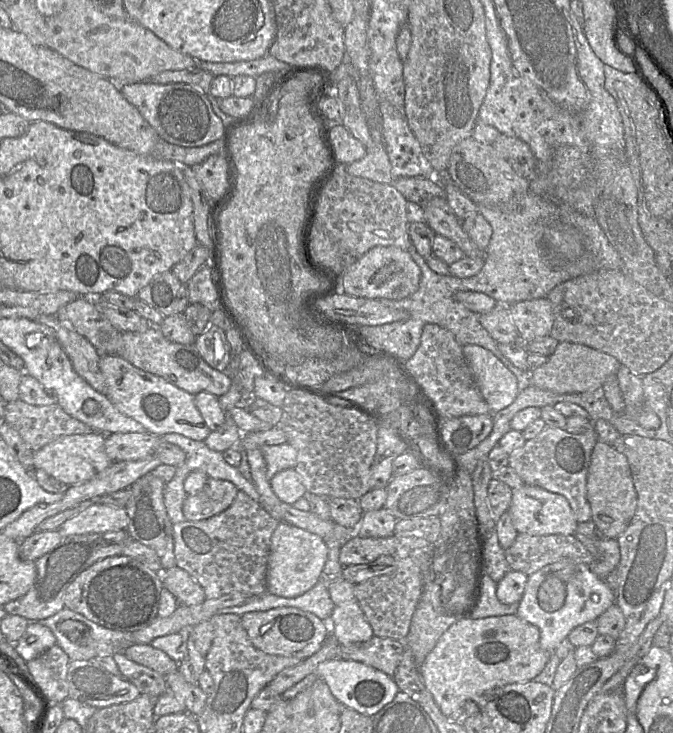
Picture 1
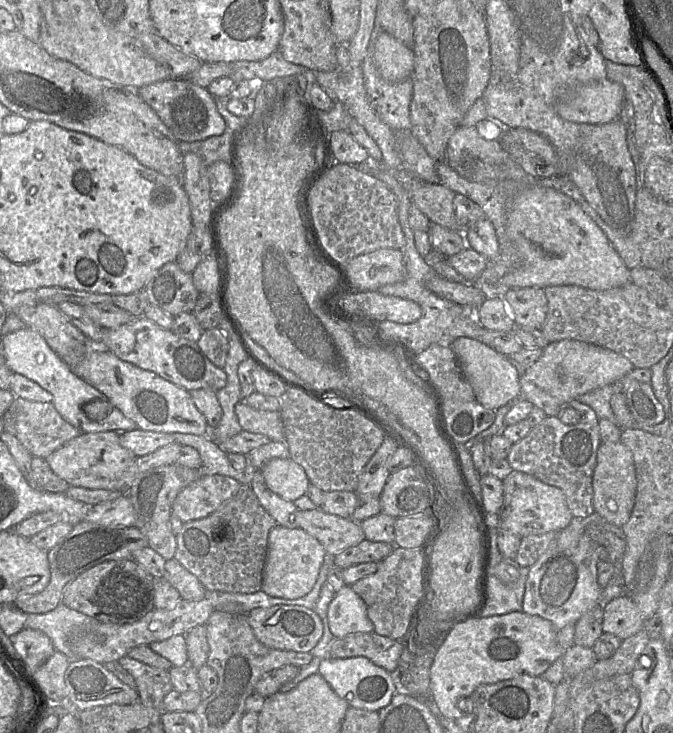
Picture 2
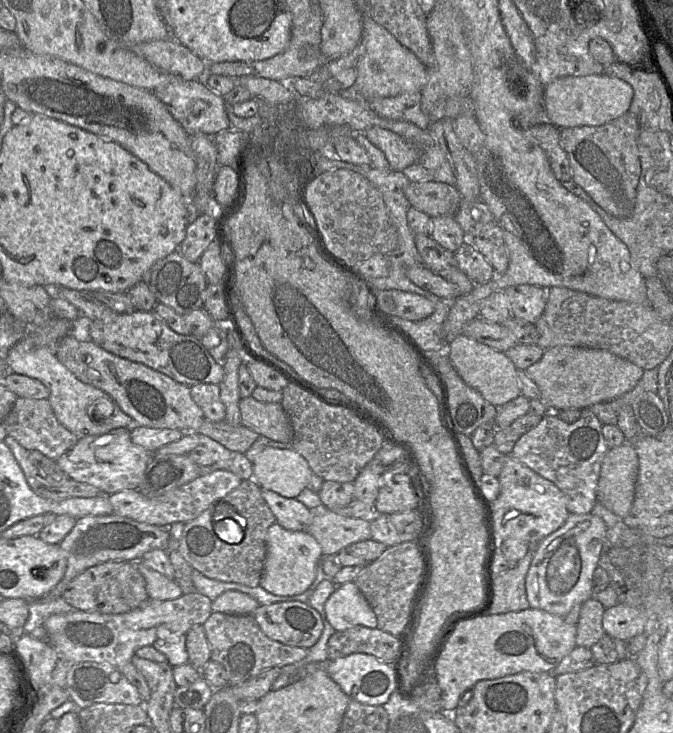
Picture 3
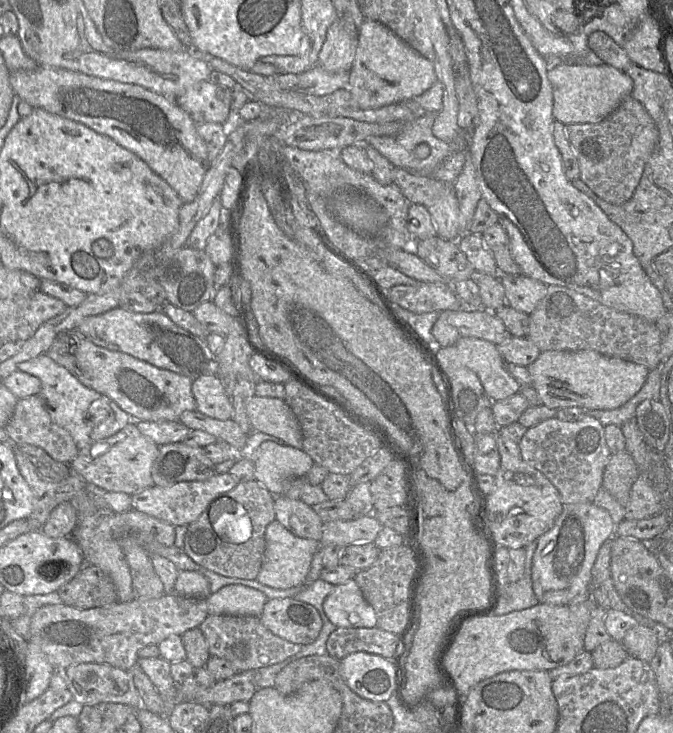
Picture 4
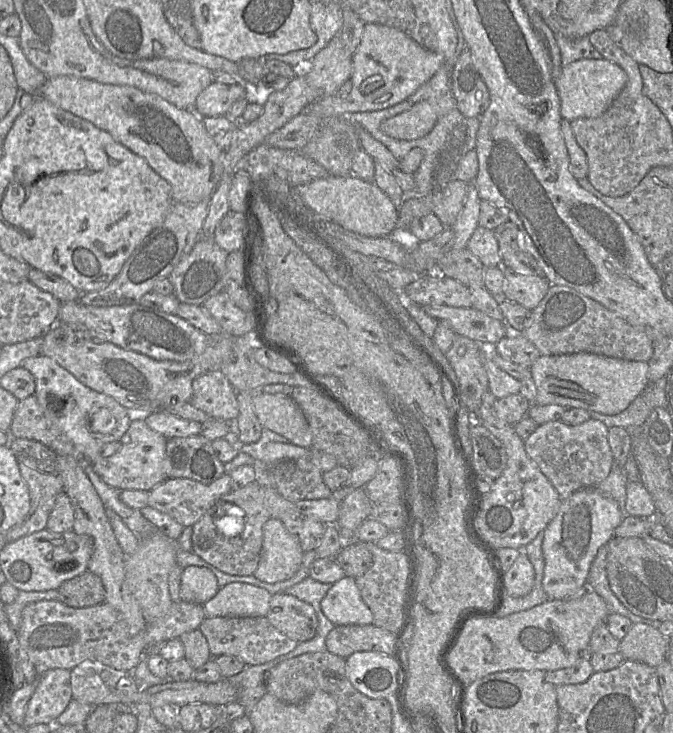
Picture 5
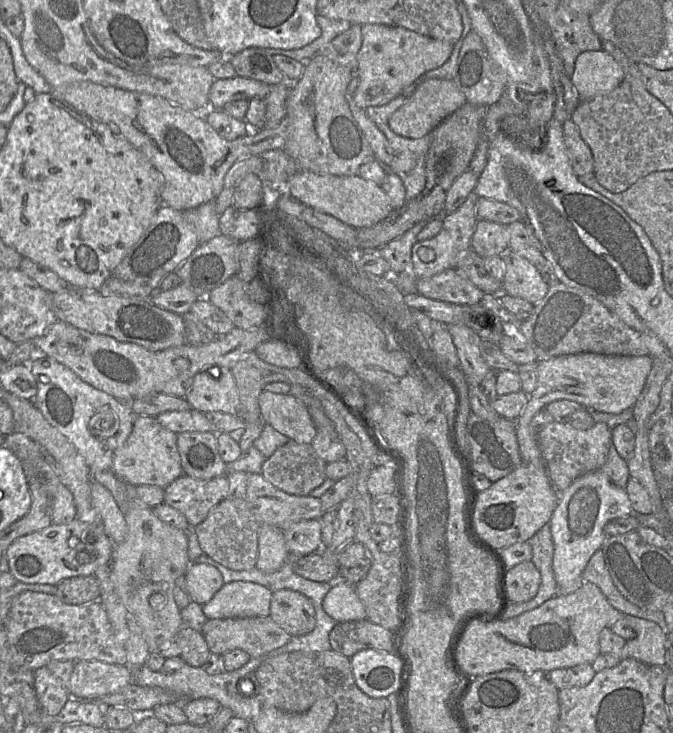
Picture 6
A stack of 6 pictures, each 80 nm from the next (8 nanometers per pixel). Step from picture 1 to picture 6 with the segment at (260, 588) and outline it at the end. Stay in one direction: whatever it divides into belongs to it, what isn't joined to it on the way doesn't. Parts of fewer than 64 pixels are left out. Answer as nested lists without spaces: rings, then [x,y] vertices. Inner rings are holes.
[[[224,498],[208,513],[194,531],[203,553],[231,570],[256,567],[261,524],[254,518],[245,498]]]

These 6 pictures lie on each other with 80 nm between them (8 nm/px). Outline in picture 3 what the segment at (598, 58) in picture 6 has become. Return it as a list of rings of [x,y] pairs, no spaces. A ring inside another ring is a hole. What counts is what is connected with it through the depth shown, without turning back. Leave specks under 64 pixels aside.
[[[606,73],[586,76],[568,76],[552,81],[544,88],[545,118],[559,129],[565,127],[600,126],[629,109],[632,87],[625,81]]]

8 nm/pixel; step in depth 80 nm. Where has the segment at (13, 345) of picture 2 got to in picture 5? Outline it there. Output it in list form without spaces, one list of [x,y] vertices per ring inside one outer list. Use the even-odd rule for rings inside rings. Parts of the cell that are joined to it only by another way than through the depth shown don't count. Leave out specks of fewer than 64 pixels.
[[[43,354],[30,357],[22,362],[21,367],[27,369],[35,378],[34,395],[45,416],[72,441],[83,463],[98,460],[104,446],[112,442],[119,442],[129,429],[132,420],[128,409],[114,398],[85,386],[50,357]],[[98,407],[110,409],[115,417],[115,426],[109,432],[94,433],[85,426],[85,419],[90,410]]]

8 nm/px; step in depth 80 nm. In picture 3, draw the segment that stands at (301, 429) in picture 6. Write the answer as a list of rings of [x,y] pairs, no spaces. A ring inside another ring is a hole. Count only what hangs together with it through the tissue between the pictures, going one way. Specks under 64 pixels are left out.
[[[253,397],[240,399],[241,425],[260,436],[291,445],[293,428],[281,403],[265,403]]]

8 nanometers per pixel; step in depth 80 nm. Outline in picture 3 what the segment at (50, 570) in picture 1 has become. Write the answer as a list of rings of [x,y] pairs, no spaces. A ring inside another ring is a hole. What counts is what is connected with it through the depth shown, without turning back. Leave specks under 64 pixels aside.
[[[114,514],[100,516],[85,516],[76,520],[76,524],[68,535],[60,542],[60,548],[65,552],[67,565],[61,581],[43,599],[62,597],[68,584],[86,569],[110,561],[134,562],[151,550],[167,551],[169,544],[168,527],[160,527],[137,522],[130,518]]]

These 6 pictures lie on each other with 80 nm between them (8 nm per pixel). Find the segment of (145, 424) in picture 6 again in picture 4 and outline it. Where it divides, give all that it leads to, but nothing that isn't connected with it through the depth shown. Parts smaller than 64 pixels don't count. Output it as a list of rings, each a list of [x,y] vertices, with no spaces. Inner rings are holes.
[[[127,424],[115,435],[80,448],[69,466],[75,475],[86,484],[95,485],[106,492],[137,494],[153,486],[152,465],[158,455],[159,446],[141,434],[137,425]]]

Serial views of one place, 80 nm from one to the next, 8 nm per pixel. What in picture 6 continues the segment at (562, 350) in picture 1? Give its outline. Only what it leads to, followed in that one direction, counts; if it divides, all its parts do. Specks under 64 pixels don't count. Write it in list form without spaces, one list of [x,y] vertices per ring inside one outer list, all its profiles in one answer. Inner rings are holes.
[[[578,353],[555,356],[538,362],[535,390],[528,396],[528,403],[516,419],[516,434],[523,462],[545,469],[536,432],[532,429],[533,417],[547,404],[557,400],[579,403],[587,410],[619,414],[632,408],[641,394],[652,367],[652,357],[616,356],[596,353]]]

